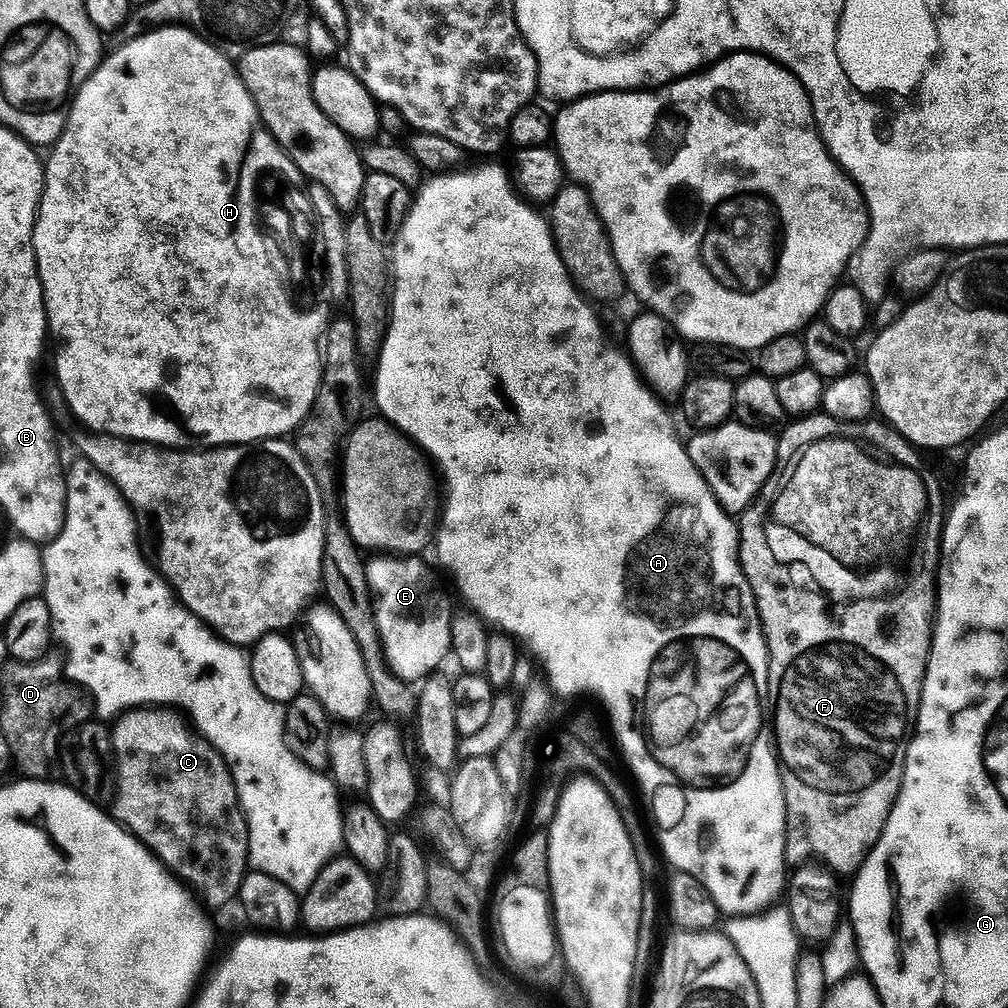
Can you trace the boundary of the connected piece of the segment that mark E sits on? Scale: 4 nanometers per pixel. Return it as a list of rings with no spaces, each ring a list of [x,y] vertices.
[[[380,554],[367,561],[368,584],[374,597],[377,630],[389,668],[405,682],[419,681],[435,673],[442,658],[452,651],[452,600],[444,593],[438,577],[419,555]]]

